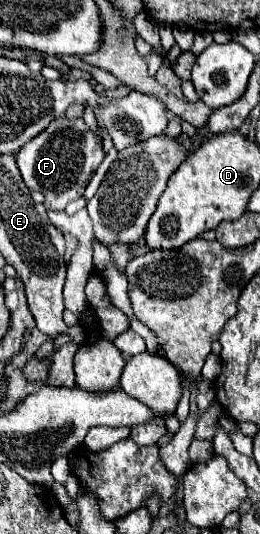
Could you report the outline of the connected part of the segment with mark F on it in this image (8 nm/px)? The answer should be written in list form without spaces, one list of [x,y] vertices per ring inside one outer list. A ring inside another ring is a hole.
[[[60,117],[60,119],[54,119],[30,143],[26,143],[22,151],[18,151],[16,163],[24,183],[30,189],[40,191],[44,195],[46,207],[52,211],[64,211],[64,207],[70,201],[80,199],[84,195],[88,181],[96,173],[104,157],[106,157],[106,151],[102,147],[102,141],[84,123],[82,117],[76,117],[76,119]]]

